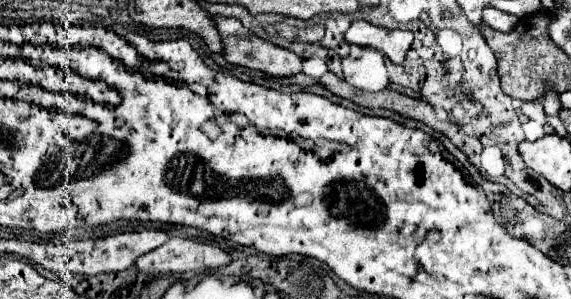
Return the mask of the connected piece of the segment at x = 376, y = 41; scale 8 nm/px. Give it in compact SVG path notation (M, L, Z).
M355 20L349 30L345 32L345 40L349 44L367 46L383 52L393 64L401 64L405 60L407 50L413 42L411 30L387 30L373 26L365 20Z

